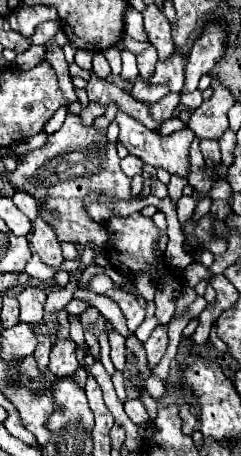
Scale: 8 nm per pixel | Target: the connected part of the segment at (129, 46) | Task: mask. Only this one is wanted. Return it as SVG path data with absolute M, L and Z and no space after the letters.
M124 34L122 39L118 42L118 48L120 49L120 46L125 46L126 50L129 50L136 56L141 54L143 50L146 50L151 44L149 42L138 42L131 37L129 37L127 34Z

